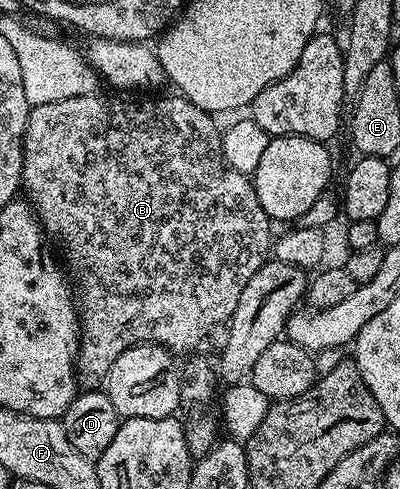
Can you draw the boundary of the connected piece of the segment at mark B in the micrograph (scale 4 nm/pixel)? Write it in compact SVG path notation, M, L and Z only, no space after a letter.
M95 93L88 96L66 97L65 100L50 101L46 104L33 106L28 112L28 124L26 125L26 133L24 134L24 160L22 161L22 173L20 174L23 194L26 196L27 202L32 204L32 210L36 212L36 217L40 220L43 234L48 237L53 235L64 246L64 255L68 258L68 263L72 266L73 273L76 274L77 284L75 283L75 286L78 288L78 318L80 320L80 351L76 355L76 377L79 386L84 389L99 388L104 382L110 365L114 365L114 361L118 361L118 357L122 357L122 353L126 353L126 349L130 349L134 345L157 343L159 347L164 347L177 357L184 357L189 353L195 352L199 348L196 346L199 345L200 338L211 327L216 327L219 323L221 325L227 324L231 320L234 309L238 309L238 300L242 298L242 289L246 289L246 281L250 281L250 277L254 277L254 273L258 273L260 266L266 262L266 256L269 254L274 242L274 234L272 235L273 220L269 219L268 214L260 208L258 193L256 192L253 180L249 176L238 172L227 163L226 157L223 155L221 128L216 128L216 123L212 120L215 118L209 112L198 109L198 105L194 105L189 99L183 97L175 97L176 99L140 99L135 103L132 97L111 99L110 96L102 94Z

